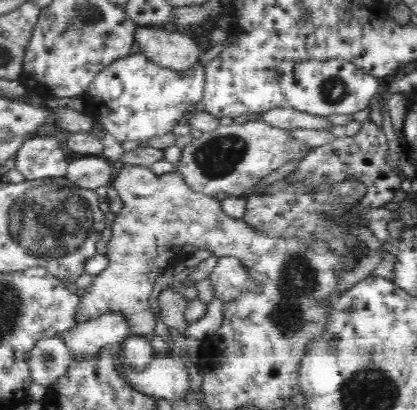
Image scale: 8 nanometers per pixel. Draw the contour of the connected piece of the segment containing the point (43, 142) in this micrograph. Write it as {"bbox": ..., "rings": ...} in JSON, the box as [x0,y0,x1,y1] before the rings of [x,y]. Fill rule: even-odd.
{"bbox":[16,132,68,180],"rings":[[[53,132],[50,136],[30,135],[16,153],[16,171],[26,180],[55,178],[67,174],[68,159]]]}

